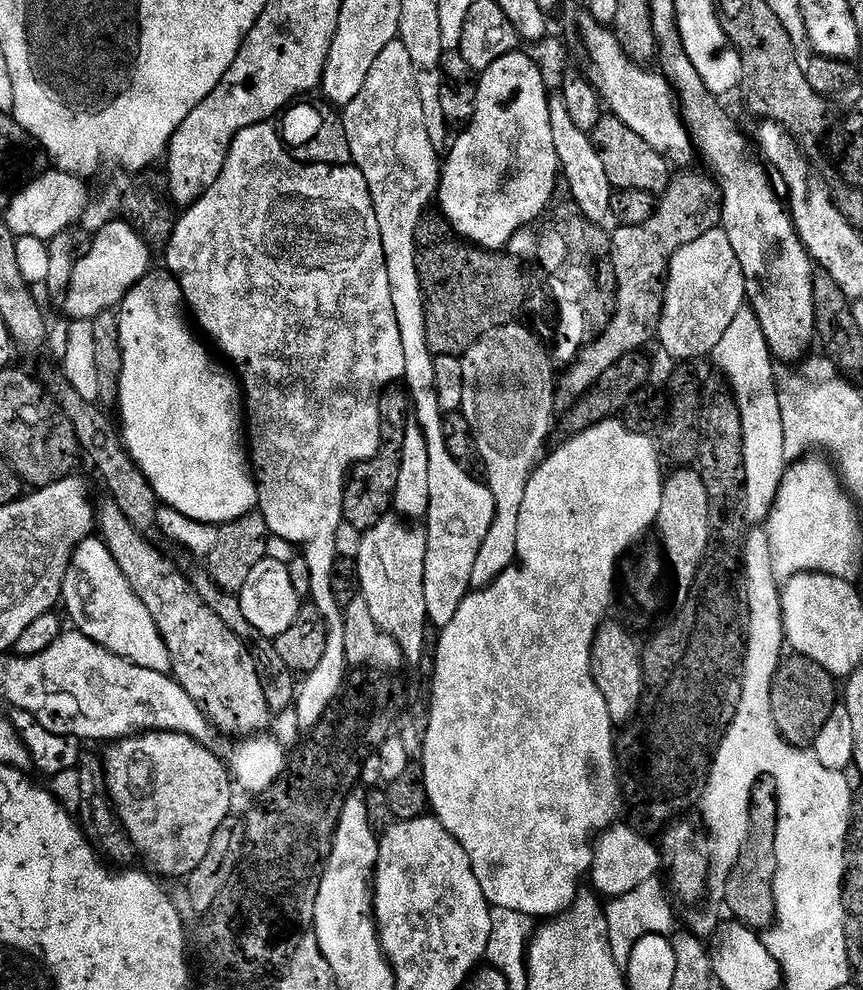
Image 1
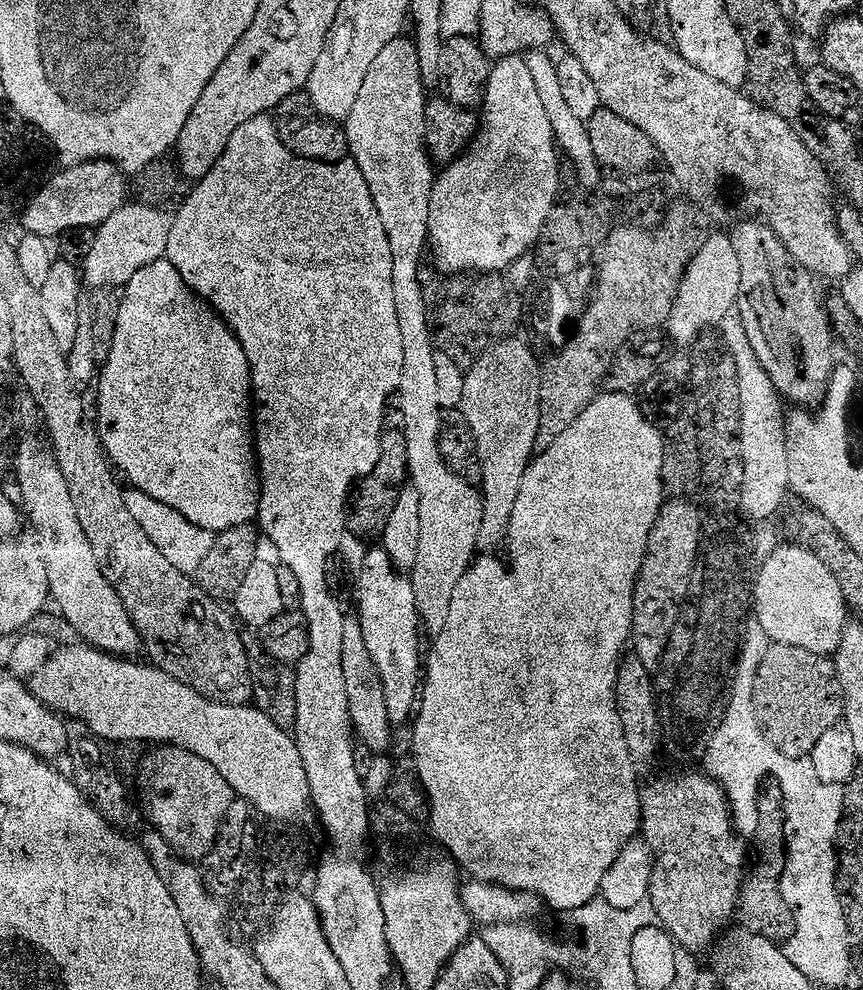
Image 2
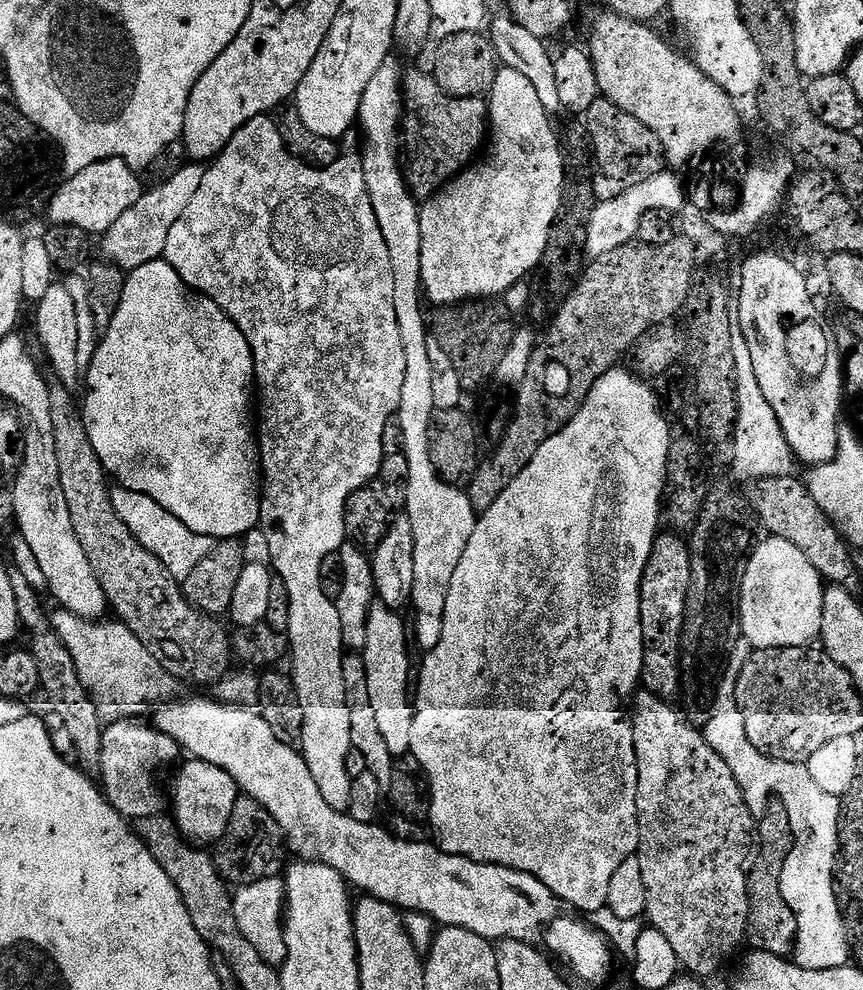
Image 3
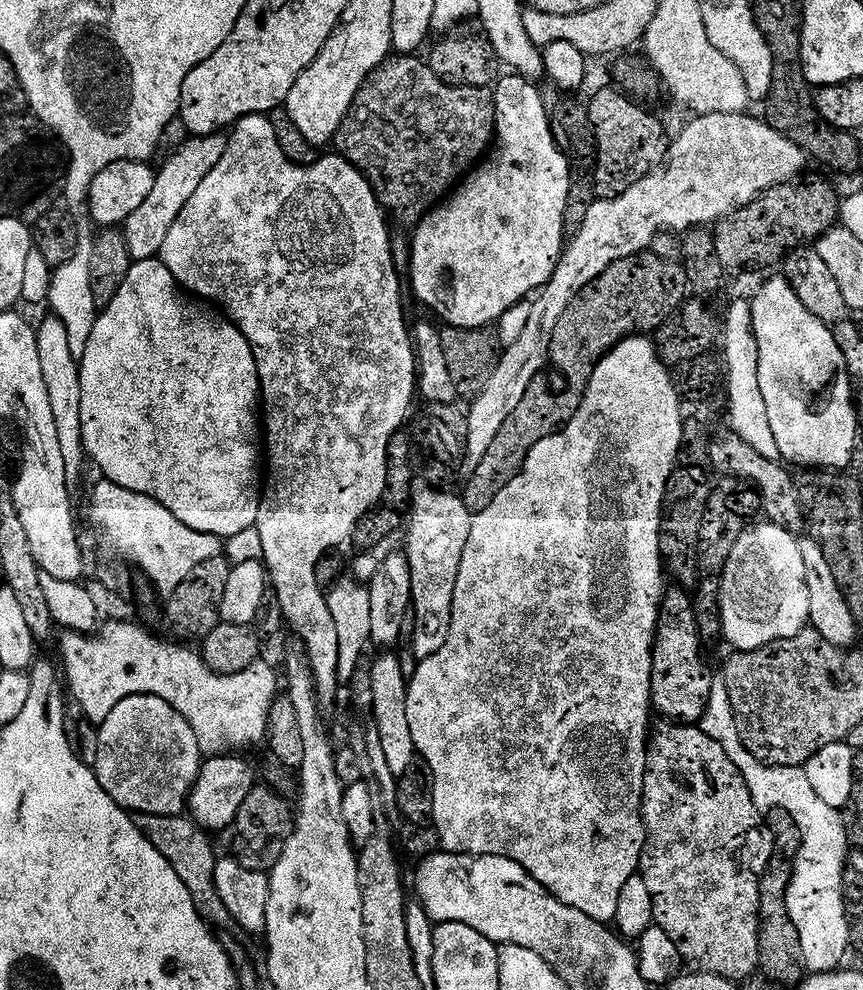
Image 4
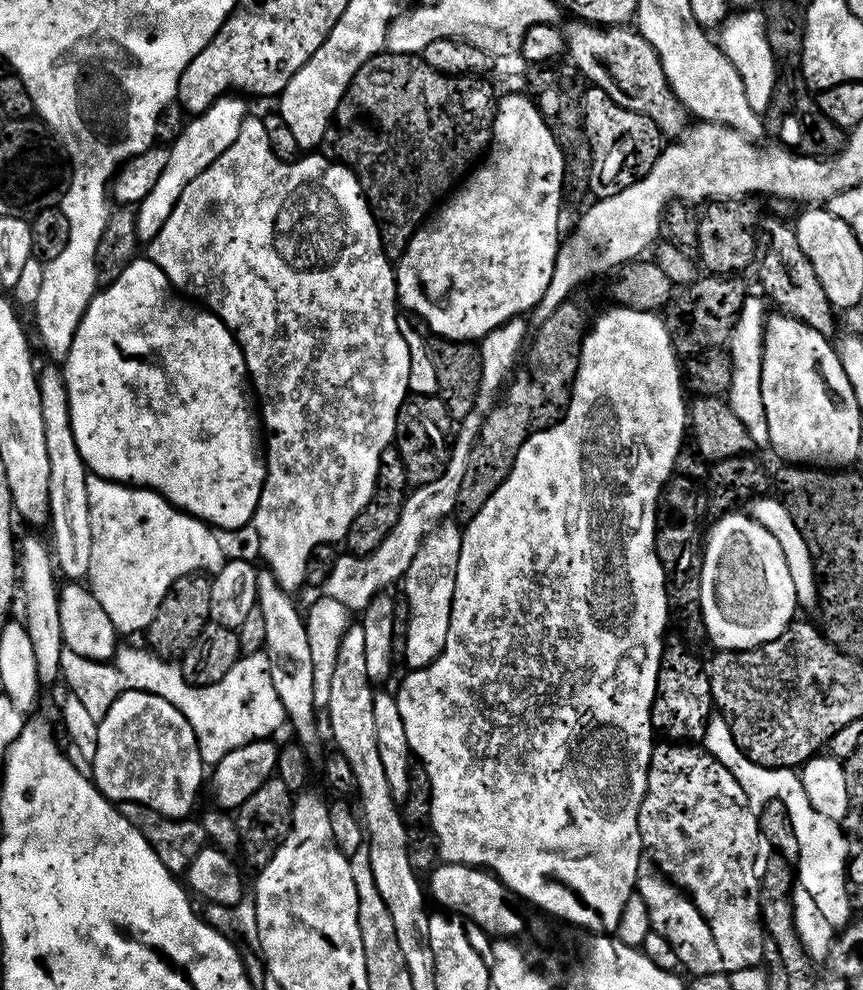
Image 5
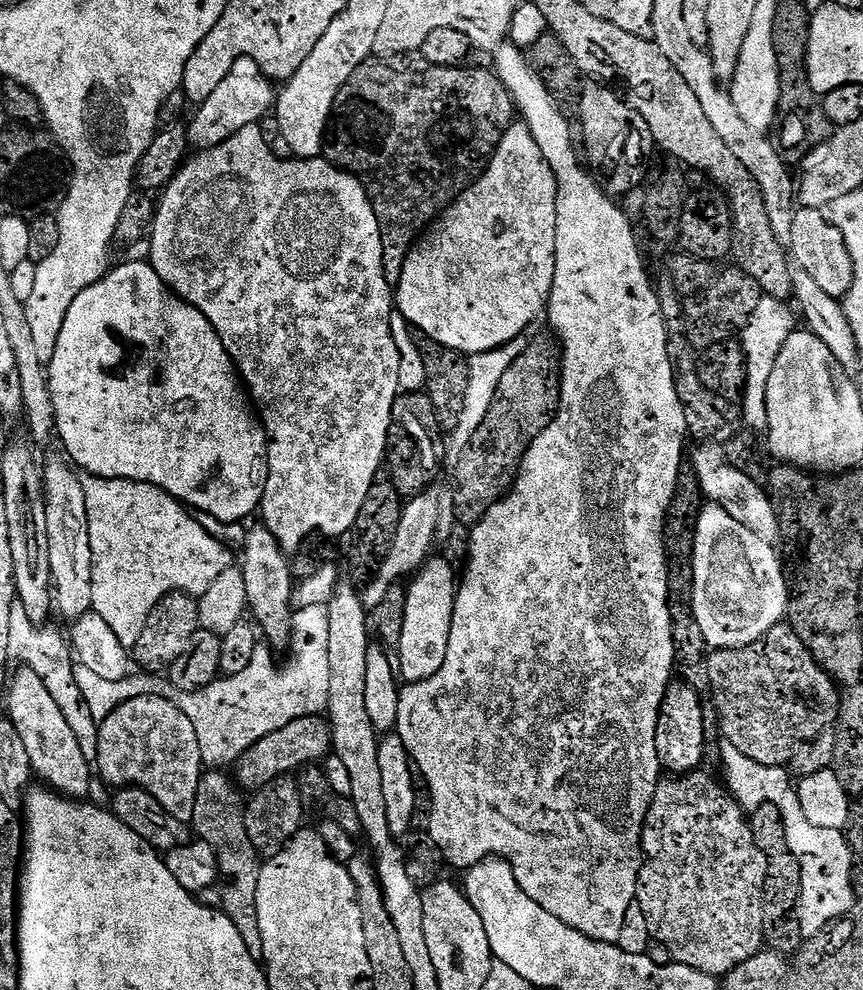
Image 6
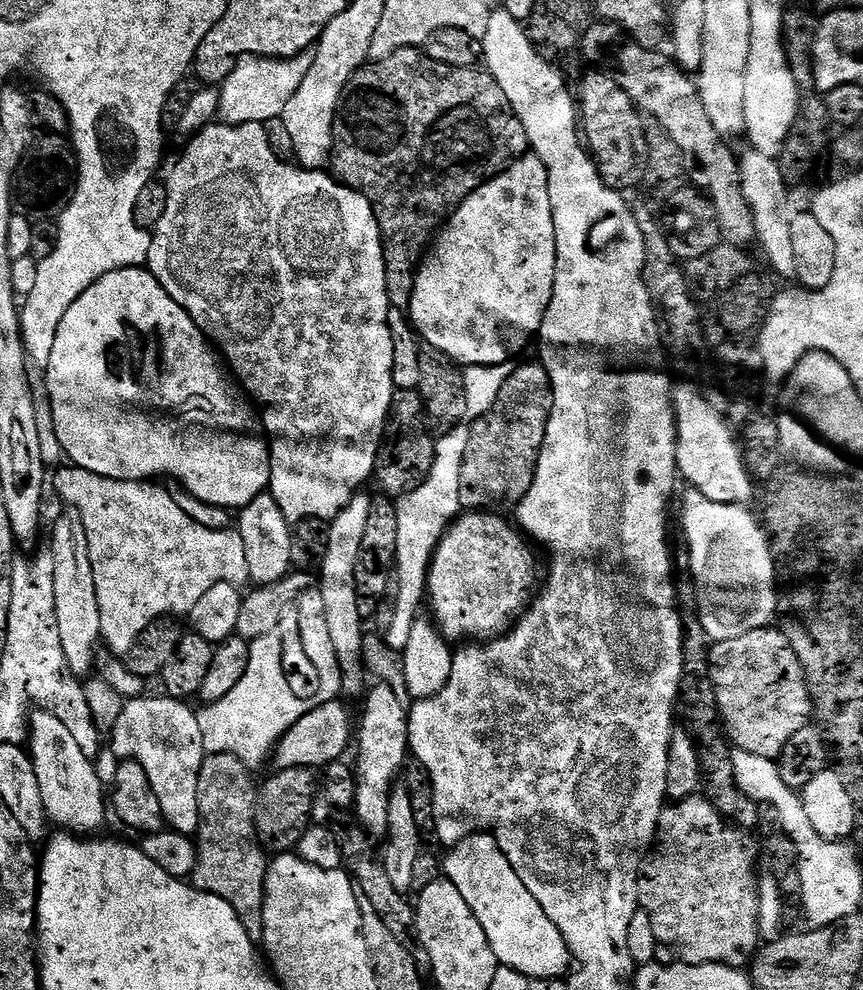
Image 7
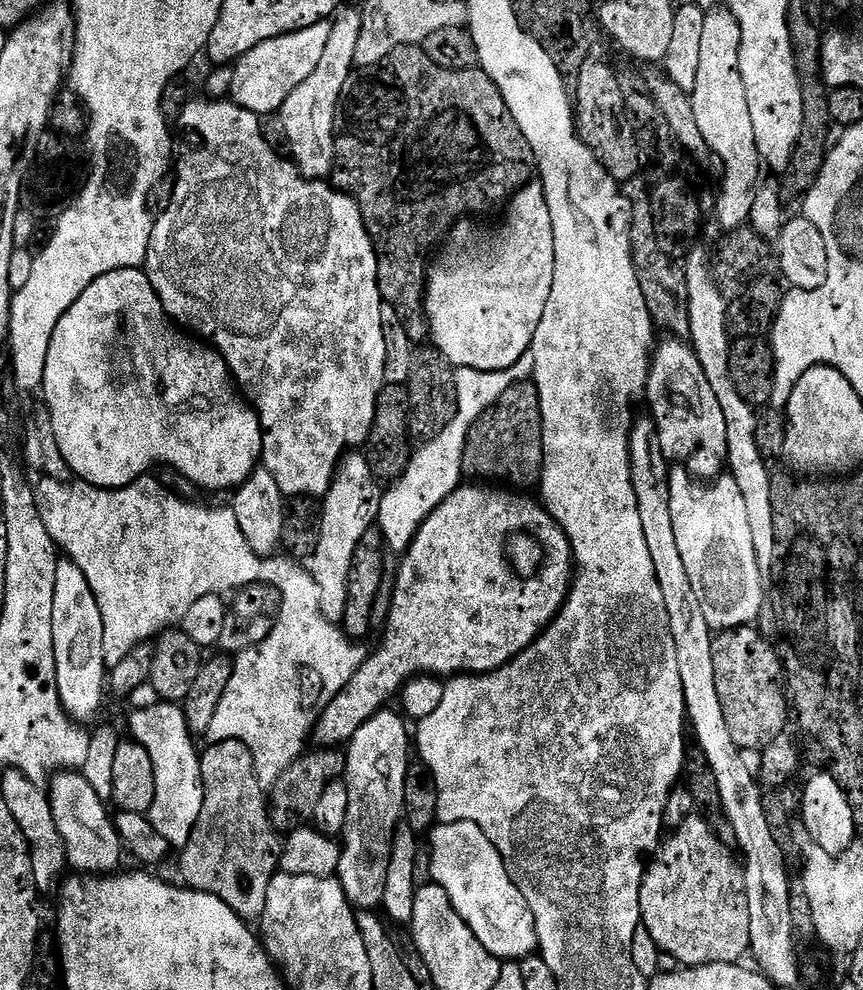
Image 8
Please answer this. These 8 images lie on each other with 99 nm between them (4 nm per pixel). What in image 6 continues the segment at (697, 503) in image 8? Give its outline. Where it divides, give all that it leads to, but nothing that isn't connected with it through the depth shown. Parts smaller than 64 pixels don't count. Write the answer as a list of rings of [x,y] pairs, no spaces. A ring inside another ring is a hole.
[[[711,502],[705,505],[696,516],[696,541],[691,563],[694,568],[692,612],[709,649],[741,648],[761,640],[774,625],[789,615],[790,580],[784,577],[784,568],[765,537],[754,534],[746,525],[738,522],[729,509]]]

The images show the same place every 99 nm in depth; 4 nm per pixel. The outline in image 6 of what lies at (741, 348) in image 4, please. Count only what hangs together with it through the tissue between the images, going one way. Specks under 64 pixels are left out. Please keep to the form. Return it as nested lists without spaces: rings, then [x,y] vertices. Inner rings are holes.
[[[764,296],[758,302],[758,310],[750,318],[742,333],[744,353],[748,359],[748,386],[744,391],[742,401],[742,420],[751,431],[760,434],[767,429],[768,415],[766,414],[766,390],[770,382],[770,374],[774,370],[774,362],[786,342],[786,338],[794,331],[792,312],[785,301],[776,300],[772,296]]]

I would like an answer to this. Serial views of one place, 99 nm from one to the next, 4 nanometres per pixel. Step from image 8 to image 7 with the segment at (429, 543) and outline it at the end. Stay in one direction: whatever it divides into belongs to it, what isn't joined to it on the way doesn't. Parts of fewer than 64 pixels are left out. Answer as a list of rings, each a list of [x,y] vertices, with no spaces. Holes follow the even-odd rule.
[[[492,510],[465,511],[448,525],[448,531],[440,537],[440,542],[436,545],[436,551],[432,554],[432,559],[426,573],[426,604],[427,607],[428,604],[432,607],[432,613],[430,613],[431,619],[434,621],[436,627],[440,629],[444,639],[449,642],[455,642],[455,640],[460,640],[456,642],[487,642],[497,636],[503,636],[524,615],[526,609],[534,599],[534,593],[537,591],[536,556],[532,553],[533,545],[529,543],[524,533],[520,531],[519,527],[511,519],[508,519],[509,521],[503,520],[502,517],[496,515],[500,514]],[[337,698],[326,702],[317,709],[312,710],[308,714],[302,714],[302,718],[298,718],[298,722],[294,722],[294,726],[290,726],[290,730],[286,730],[286,734],[282,734],[282,738],[276,743],[270,757],[271,763],[277,769],[282,768],[310,768],[313,770],[323,770],[328,764],[333,764],[335,760],[344,760],[346,754],[344,751],[349,751],[350,745],[354,740],[354,712],[343,704],[343,699]]]

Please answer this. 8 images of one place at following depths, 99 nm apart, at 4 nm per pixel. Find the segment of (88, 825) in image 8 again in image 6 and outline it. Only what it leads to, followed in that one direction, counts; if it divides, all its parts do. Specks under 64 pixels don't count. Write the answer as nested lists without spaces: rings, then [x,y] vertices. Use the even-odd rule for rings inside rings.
[[[27,666],[21,667],[21,672],[11,677],[8,700],[7,719],[11,720],[22,734],[22,742],[26,745],[26,754],[30,754],[32,771],[40,776],[45,785],[54,792],[59,792],[65,798],[84,798],[92,788],[93,765],[82,754],[82,746],[78,746],[78,738],[74,738],[72,722],[60,709],[60,704],[54,702],[54,694],[46,688],[46,682],[39,674]]]

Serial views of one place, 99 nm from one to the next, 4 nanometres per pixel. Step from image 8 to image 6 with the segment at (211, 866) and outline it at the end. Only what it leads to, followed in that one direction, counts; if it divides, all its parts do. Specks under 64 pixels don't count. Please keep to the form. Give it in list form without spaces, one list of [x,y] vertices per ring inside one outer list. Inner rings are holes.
[[[205,771],[198,782],[198,794],[194,802],[190,827],[199,839],[205,840],[210,846],[219,846],[224,871],[230,877],[225,886],[220,888],[220,892],[208,892],[208,896],[200,892],[198,899],[201,904],[226,914],[226,918],[230,918],[230,922],[238,926],[238,934],[242,934],[242,942],[246,942],[246,950],[250,950],[252,956],[260,958],[263,957],[264,947],[262,930],[258,930],[258,909],[253,903],[257,883],[256,862],[252,855],[254,848],[248,847],[250,838],[246,834],[244,821],[246,800],[227,771],[211,771]]]

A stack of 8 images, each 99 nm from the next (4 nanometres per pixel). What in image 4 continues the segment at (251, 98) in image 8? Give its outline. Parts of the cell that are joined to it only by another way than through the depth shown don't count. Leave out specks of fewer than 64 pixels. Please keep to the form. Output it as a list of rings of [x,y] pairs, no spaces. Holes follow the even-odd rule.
[[[223,135],[192,136],[165,162],[156,172],[154,190],[150,190],[150,198],[130,214],[130,218],[122,225],[122,233],[129,254],[133,261],[150,260],[159,257],[162,242],[166,242],[166,234],[170,234],[170,226],[182,214],[182,206],[190,202],[190,197],[198,186],[202,186],[202,178],[214,170],[214,166],[222,158],[226,140]]]

